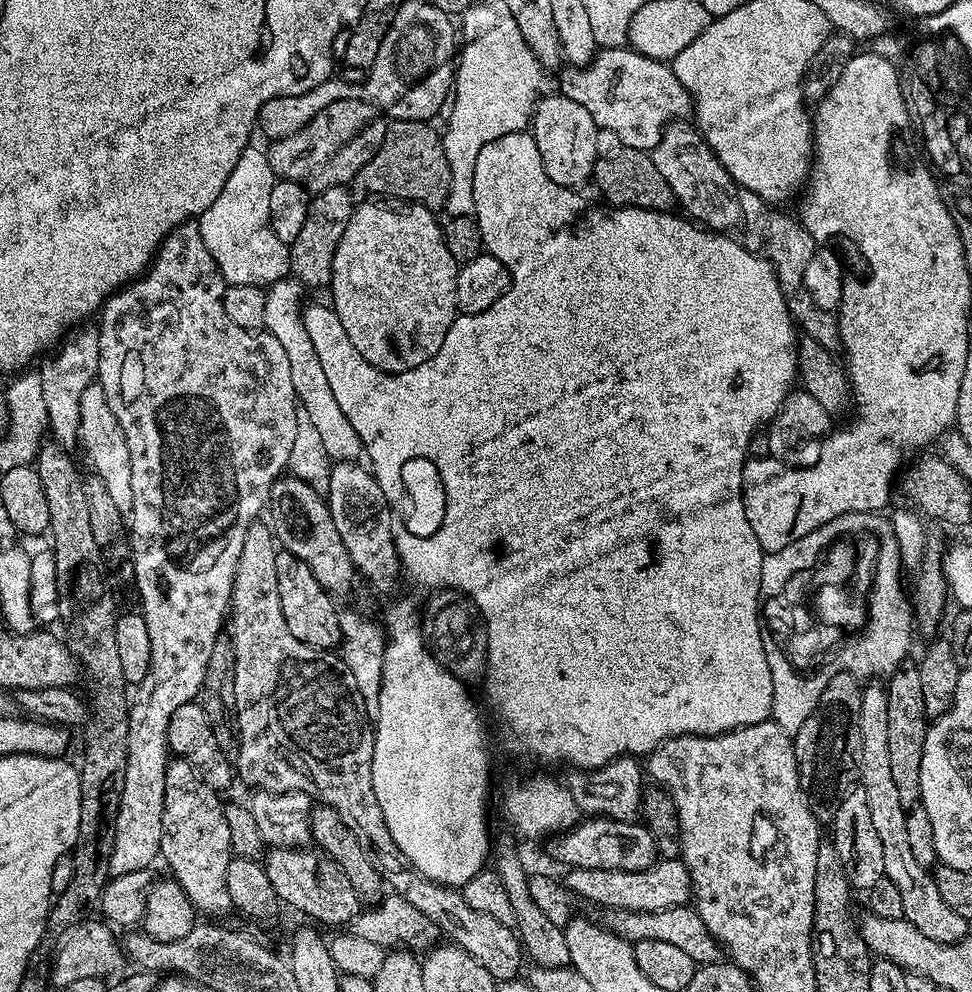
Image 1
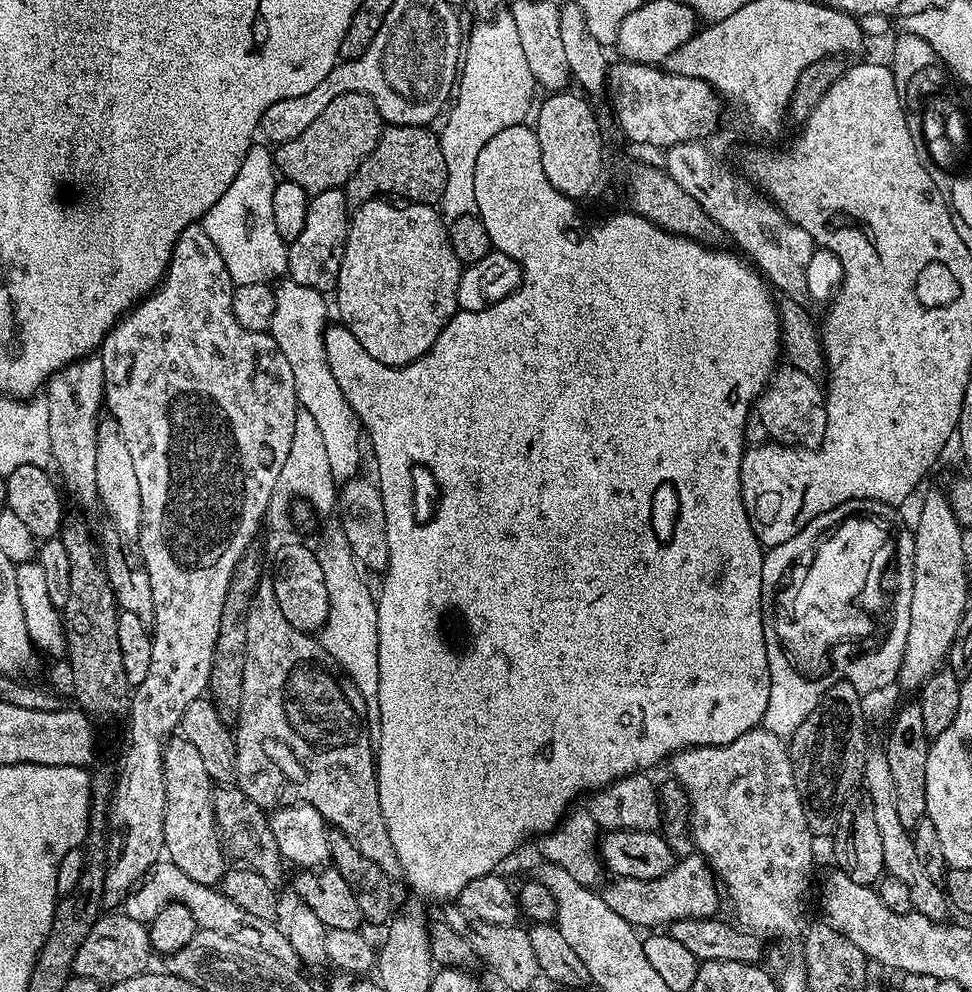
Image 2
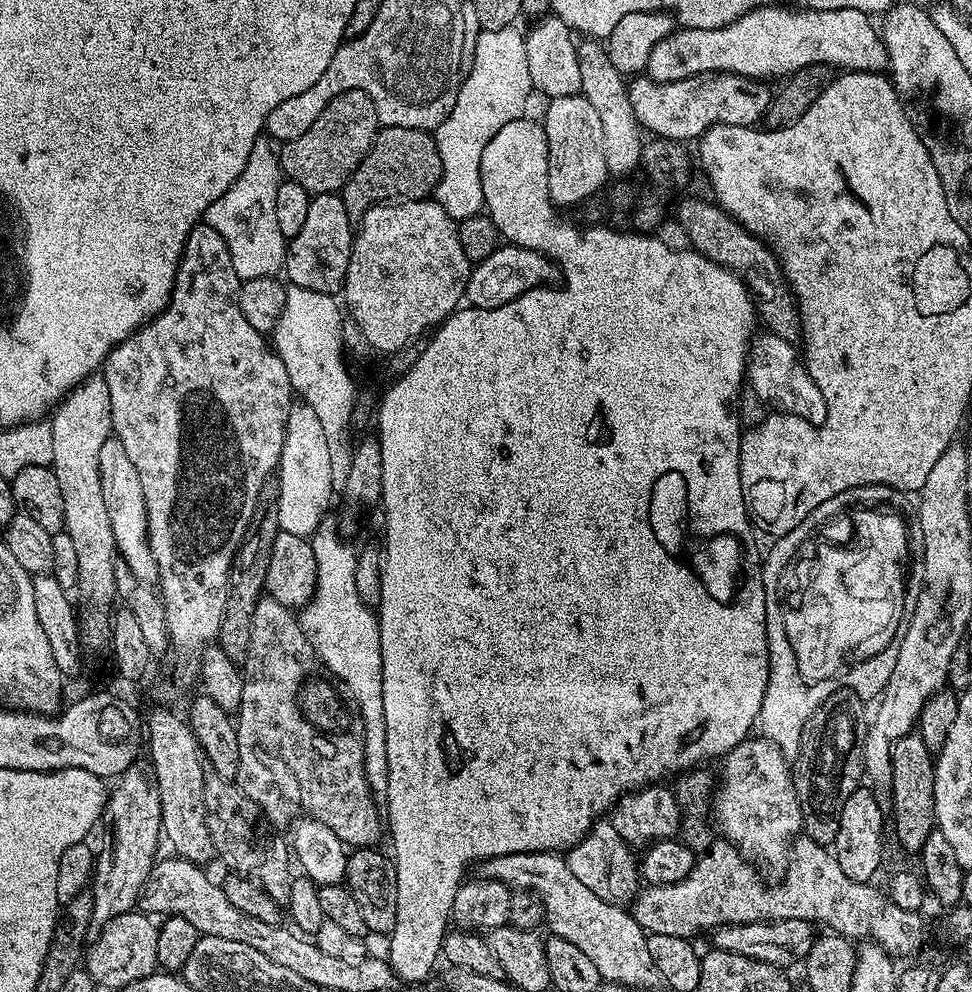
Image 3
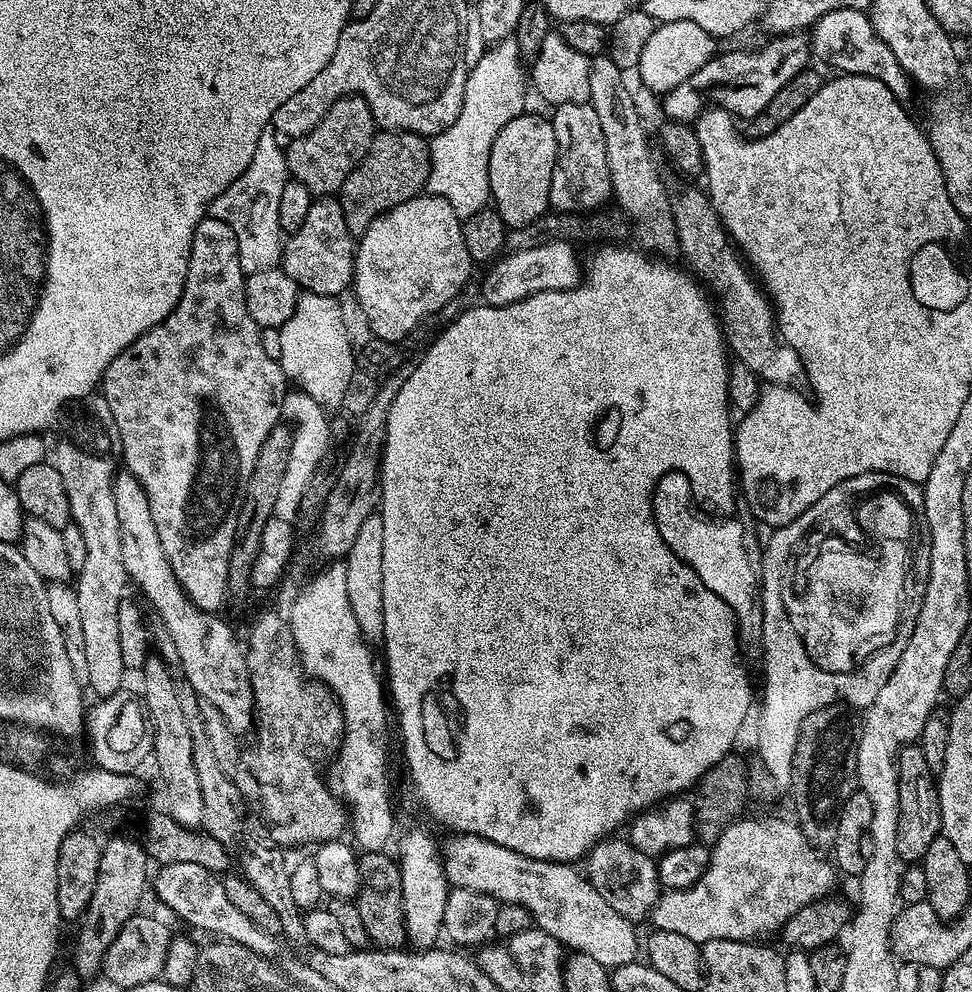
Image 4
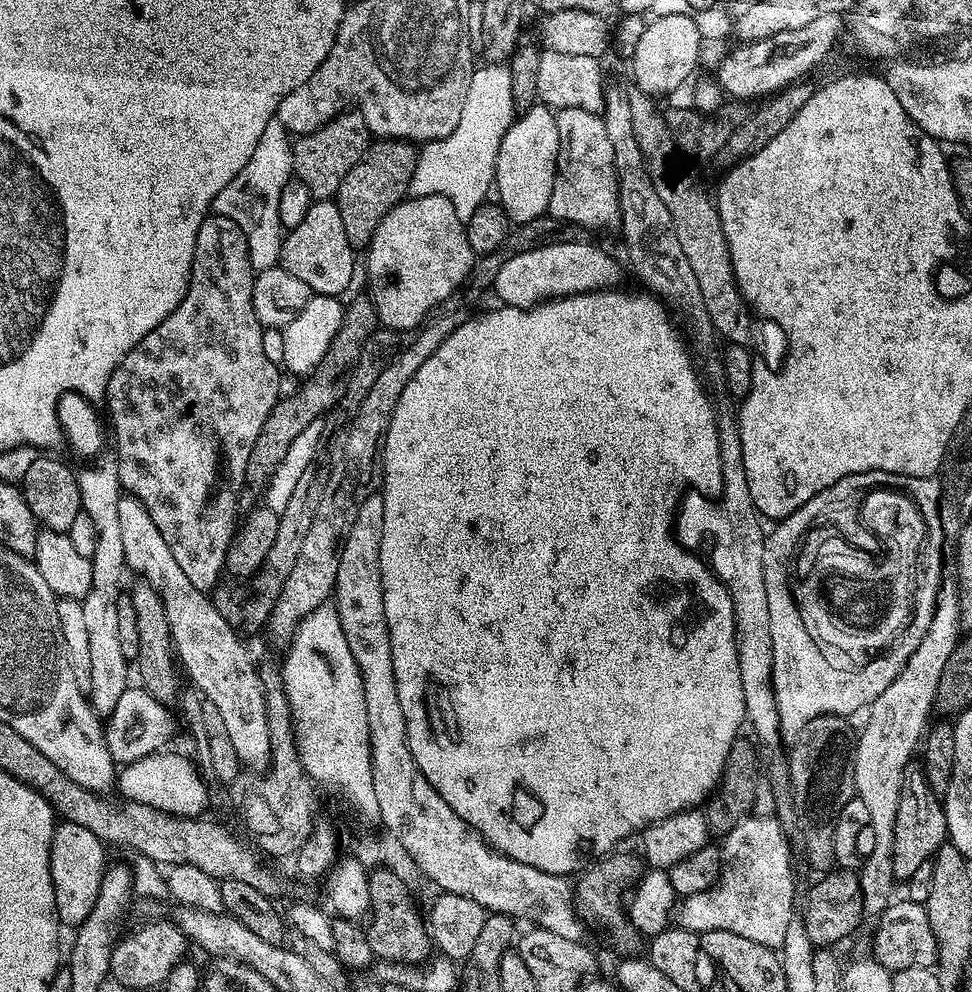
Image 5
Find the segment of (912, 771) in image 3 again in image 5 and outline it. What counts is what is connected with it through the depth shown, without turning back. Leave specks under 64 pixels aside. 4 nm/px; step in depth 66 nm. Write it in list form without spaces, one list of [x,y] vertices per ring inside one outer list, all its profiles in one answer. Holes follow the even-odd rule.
[[[909,762],[904,771],[902,794],[898,798],[898,818],[894,818],[892,857],[897,881],[907,882],[912,874],[917,873],[918,866],[931,861],[947,840],[948,827],[941,797],[930,790],[923,767],[919,763]]]

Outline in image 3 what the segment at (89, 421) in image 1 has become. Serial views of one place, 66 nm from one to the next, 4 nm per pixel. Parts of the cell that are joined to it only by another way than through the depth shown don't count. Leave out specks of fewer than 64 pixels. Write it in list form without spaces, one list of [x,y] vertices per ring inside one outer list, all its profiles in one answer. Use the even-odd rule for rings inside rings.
[[[111,438],[102,442],[102,448],[98,450],[98,470],[101,472],[103,501],[106,502],[119,559],[124,560],[144,584],[155,585],[158,566],[154,562],[154,554],[148,541],[146,494],[142,494],[138,469],[134,467],[134,462],[130,462],[120,440]]]

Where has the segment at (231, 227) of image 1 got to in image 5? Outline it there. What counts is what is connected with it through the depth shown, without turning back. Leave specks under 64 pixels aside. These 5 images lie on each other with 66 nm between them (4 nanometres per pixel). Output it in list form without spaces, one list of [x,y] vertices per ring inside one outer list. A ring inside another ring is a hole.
[[[271,120],[266,130],[262,130],[262,138],[258,138],[258,146],[254,154],[250,154],[250,162],[238,170],[234,182],[230,182],[230,186],[226,186],[226,190],[222,190],[222,194],[218,194],[212,203],[215,215],[230,218],[230,222],[238,222],[256,272],[277,267],[280,262],[282,229],[278,218],[278,198],[282,194],[282,186],[286,186],[286,182],[294,176],[293,143],[293,137],[279,120]]]

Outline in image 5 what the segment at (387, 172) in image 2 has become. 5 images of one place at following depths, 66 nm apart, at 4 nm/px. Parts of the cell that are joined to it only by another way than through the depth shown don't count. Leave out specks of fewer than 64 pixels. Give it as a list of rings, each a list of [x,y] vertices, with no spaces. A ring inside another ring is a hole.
[[[377,139],[369,143],[368,151],[352,169],[342,186],[338,186],[335,202],[338,214],[342,214],[342,223],[346,229],[346,239],[354,250],[367,249],[374,230],[382,218],[394,206],[398,206],[408,196],[408,187],[414,178],[418,148],[415,143],[406,140]]]

